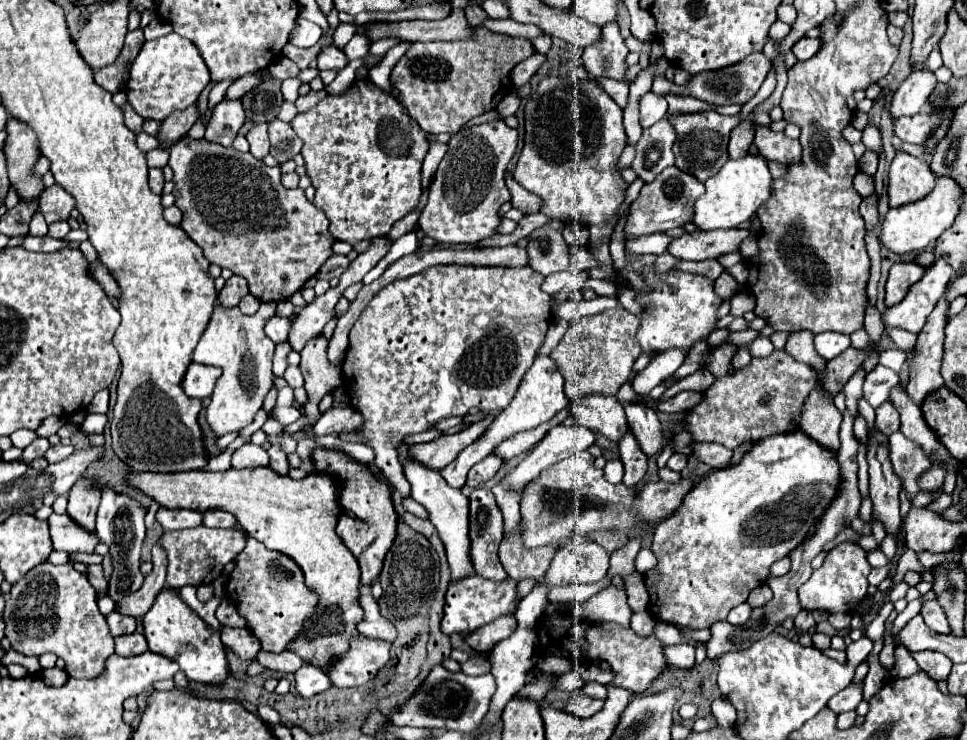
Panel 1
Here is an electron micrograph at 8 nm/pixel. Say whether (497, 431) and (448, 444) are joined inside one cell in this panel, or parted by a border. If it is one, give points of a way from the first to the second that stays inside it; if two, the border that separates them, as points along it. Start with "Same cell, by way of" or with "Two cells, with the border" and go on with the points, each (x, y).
Two cells, with the border (440, 472), (443, 470), (443, 467), (452, 463), (453, 459), (465, 447), (471, 446), (481, 437), (487, 430), (487, 427), (493, 422), (494, 416)

